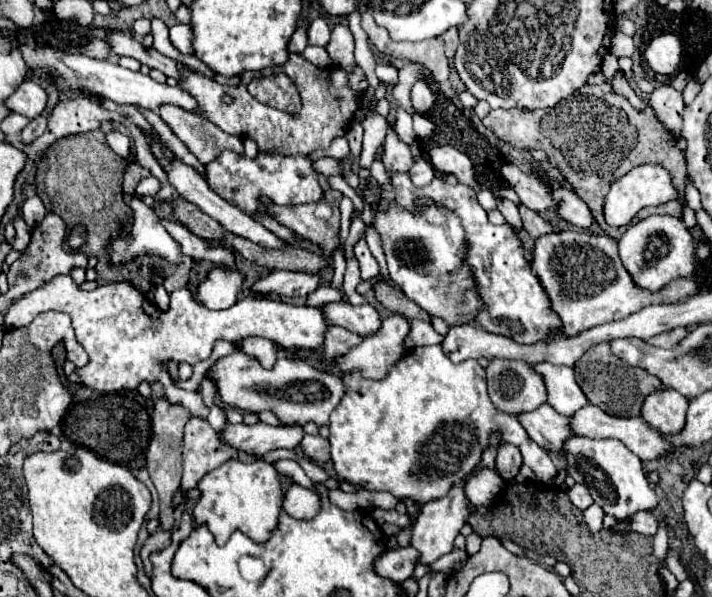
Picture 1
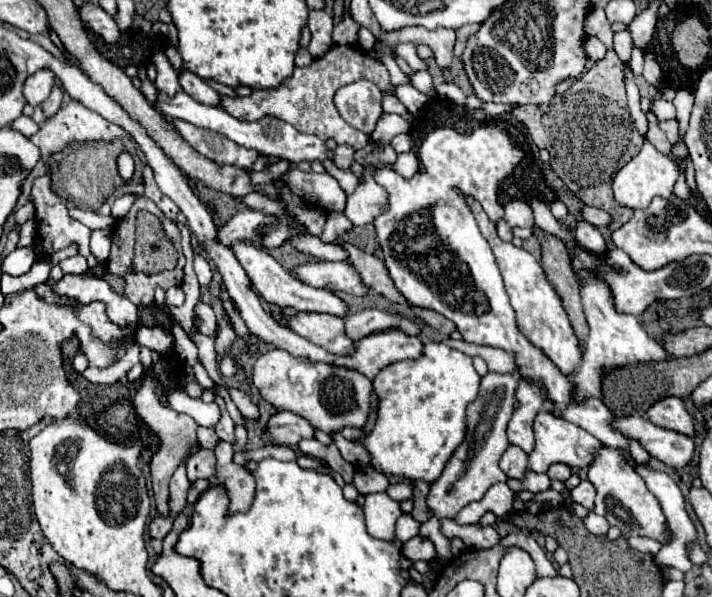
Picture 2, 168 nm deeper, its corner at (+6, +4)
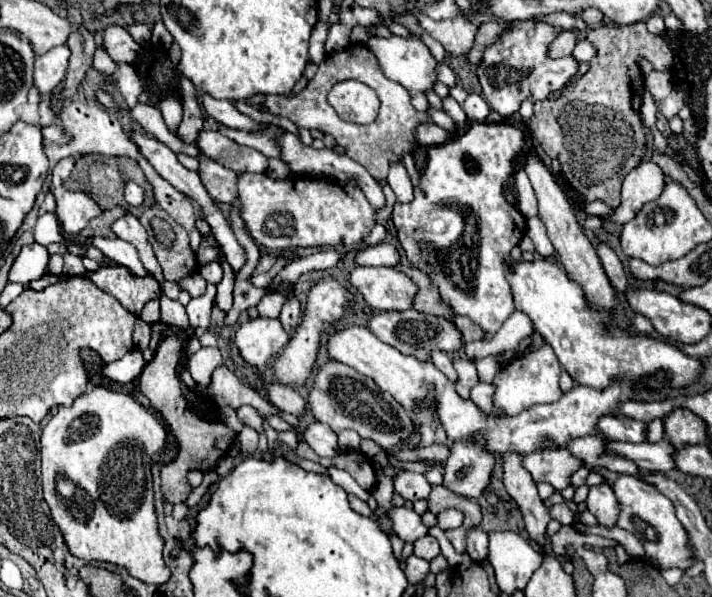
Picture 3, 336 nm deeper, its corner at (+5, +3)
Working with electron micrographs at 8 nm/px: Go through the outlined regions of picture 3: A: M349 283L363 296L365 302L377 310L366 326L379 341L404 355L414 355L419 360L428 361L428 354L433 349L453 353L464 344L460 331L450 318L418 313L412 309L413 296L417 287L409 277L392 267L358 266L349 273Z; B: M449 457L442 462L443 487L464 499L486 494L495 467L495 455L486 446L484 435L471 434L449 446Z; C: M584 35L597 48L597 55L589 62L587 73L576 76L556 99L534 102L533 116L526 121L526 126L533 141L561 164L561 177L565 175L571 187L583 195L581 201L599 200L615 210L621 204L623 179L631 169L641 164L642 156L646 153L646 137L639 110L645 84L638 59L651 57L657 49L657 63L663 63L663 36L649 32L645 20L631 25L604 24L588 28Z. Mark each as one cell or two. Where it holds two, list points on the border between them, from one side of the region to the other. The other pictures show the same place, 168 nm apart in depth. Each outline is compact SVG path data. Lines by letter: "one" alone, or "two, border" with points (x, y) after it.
A: two, border (411, 308), (397, 311), (377, 311)
B: one
C: one

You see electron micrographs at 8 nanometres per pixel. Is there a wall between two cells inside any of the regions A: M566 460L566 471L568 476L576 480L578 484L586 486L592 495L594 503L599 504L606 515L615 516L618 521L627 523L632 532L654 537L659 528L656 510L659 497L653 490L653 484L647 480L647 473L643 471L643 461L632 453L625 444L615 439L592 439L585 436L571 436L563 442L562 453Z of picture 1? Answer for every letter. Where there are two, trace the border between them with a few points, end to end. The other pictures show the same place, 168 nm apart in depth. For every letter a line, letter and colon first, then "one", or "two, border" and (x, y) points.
A: two, border (653, 511), (639, 509), (628, 518), (627, 523)

